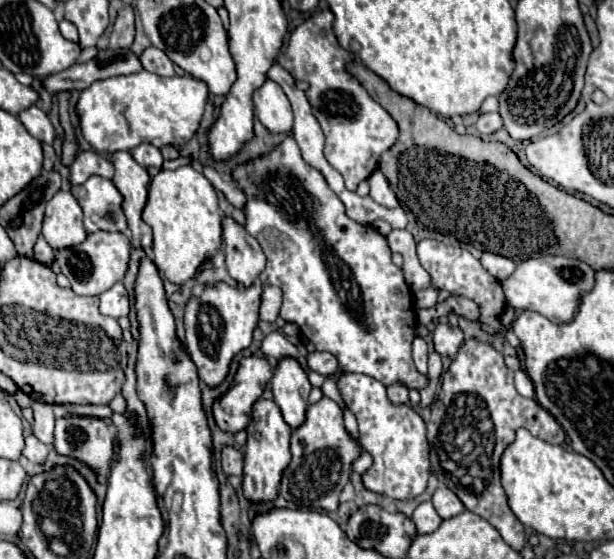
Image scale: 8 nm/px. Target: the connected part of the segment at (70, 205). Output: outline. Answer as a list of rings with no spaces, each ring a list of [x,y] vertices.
[[[57,191],[47,203],[41,235],[53,249],[67,249],[83,243],[83,211],[69,191]]]

